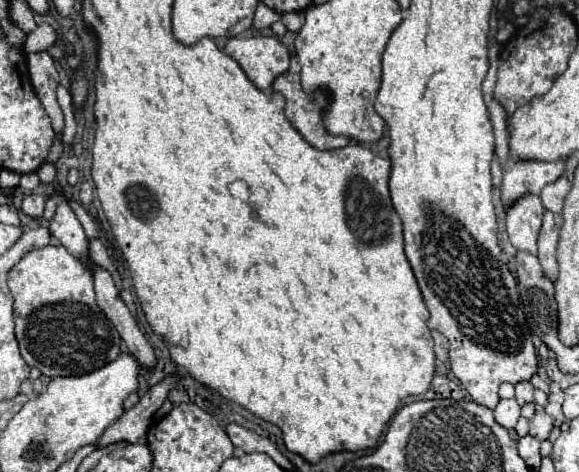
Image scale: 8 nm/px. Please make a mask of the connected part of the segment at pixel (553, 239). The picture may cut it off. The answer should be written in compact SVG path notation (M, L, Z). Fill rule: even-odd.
M546 211L544 223L542 223L542 229L540 229L540 239L538 239L538 259L544 267L544 273L552 281L556 281L556 277L558 277L556 245L558 245L558 229L554 225L554 215L550 215L550 211Z

